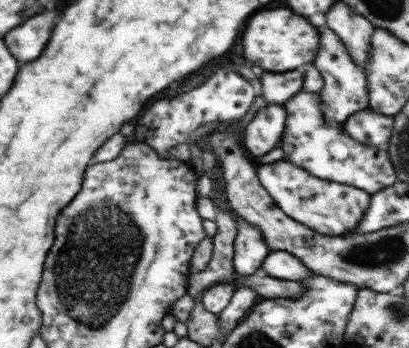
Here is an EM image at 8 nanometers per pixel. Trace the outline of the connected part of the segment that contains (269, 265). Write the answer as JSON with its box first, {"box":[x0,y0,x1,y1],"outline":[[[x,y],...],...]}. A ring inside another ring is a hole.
{"box":[262,250,312,280],"outline":[[[272,250],[266,256],[262,268],[274,276],[274,278],[286,278],[286,280],[306,280],[312,276],[312,272],[292,254],[286,251]]]}

